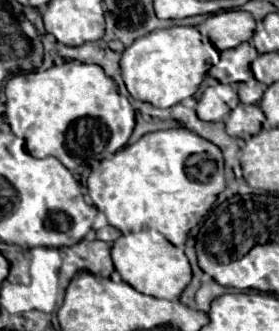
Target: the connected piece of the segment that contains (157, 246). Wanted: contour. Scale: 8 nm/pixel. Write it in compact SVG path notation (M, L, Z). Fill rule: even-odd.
M143 227L137 233L121 233L111 249L111 255L121 279L143 295L157 299L179 299L179 295L191 281L191 265L183 249L169 243L153 227Z

